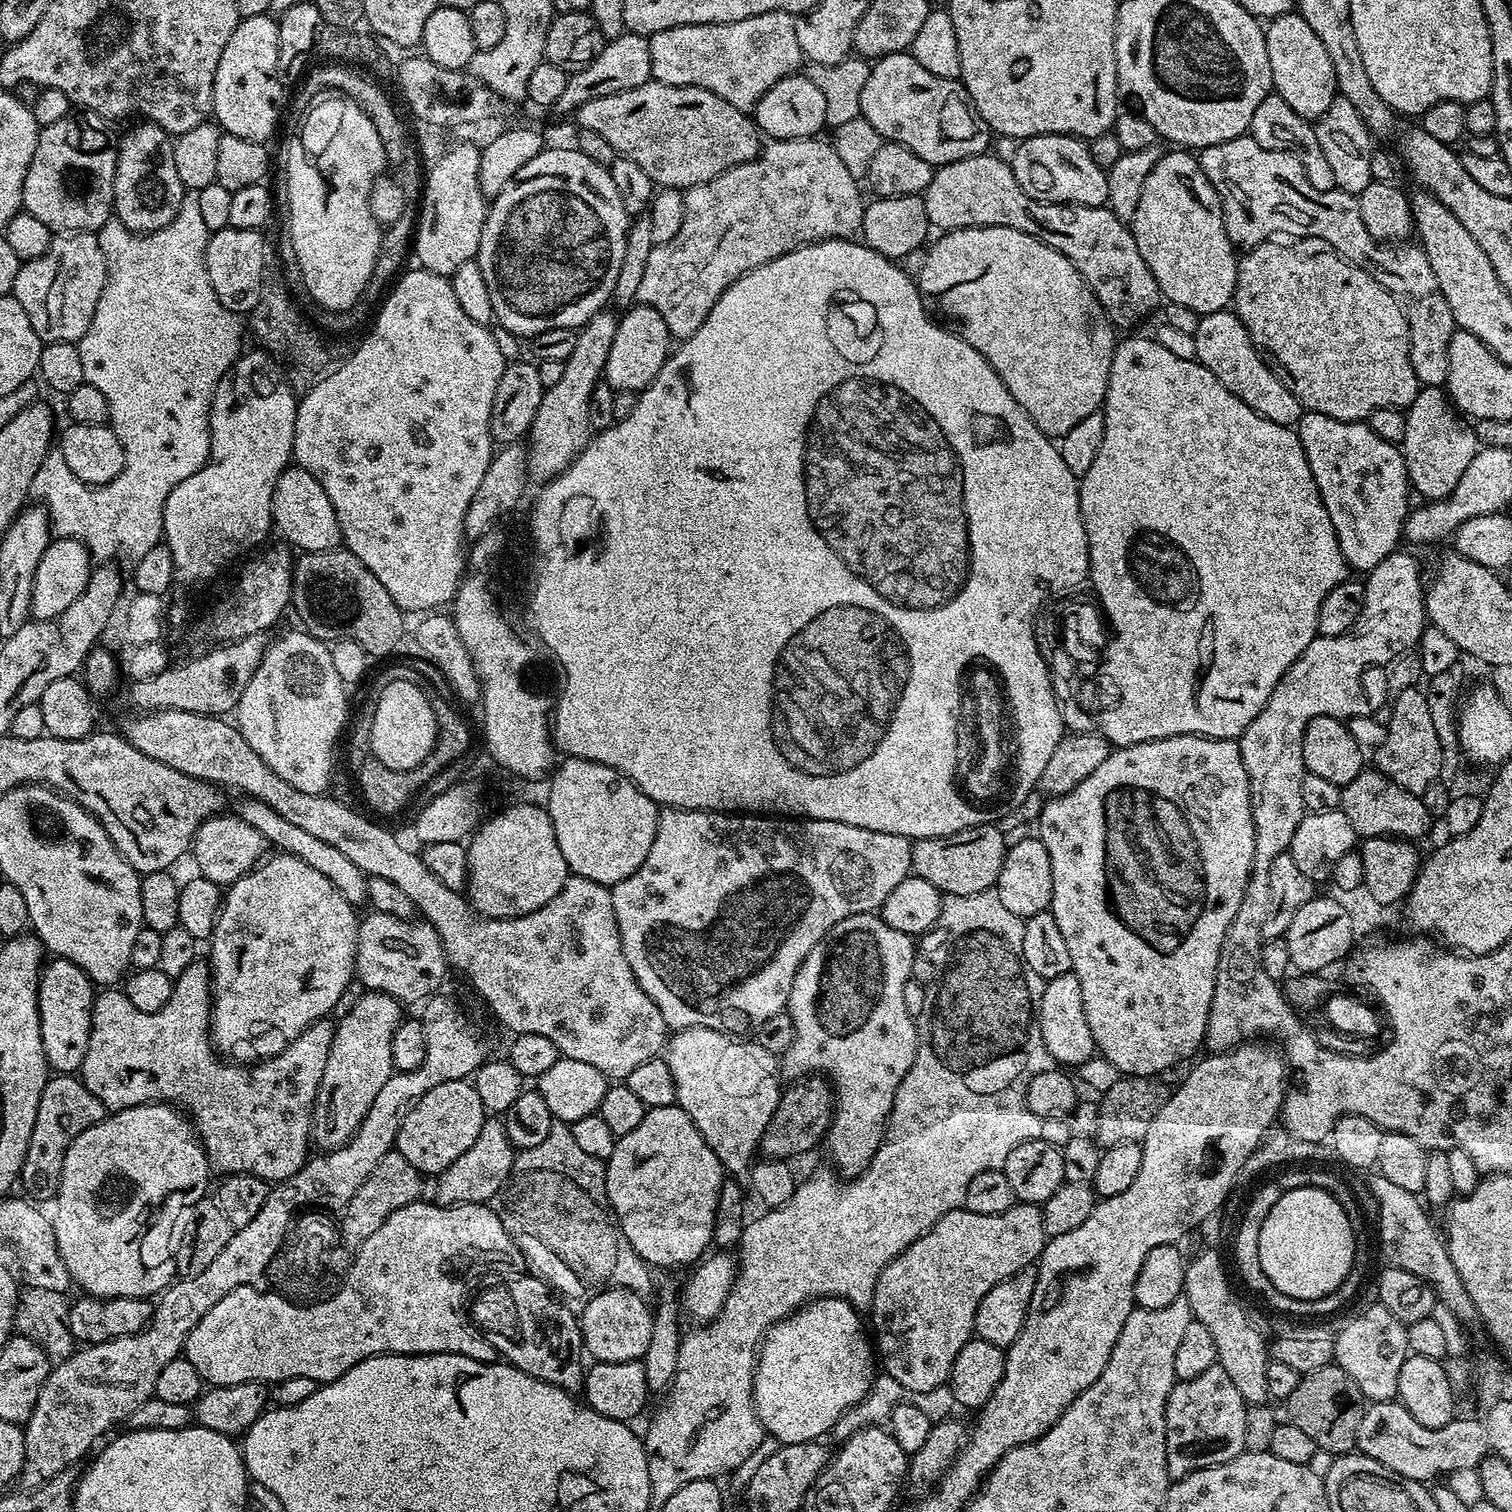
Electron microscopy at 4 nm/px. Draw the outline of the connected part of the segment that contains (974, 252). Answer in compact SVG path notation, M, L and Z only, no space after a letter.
M1006 226L954 228L937 236L940 237L936 241L933 239L932 248L930 244L926 251L926 262L923 263L918 277L920 295L933 309L936 307L942 315L956 320L956 325L954 325L956 335L970 342L970 346L974 346L974 350L978 350L978 354L982 354L982 358L986 358L986 362L994 366L998 378L1002 378L1006 390L1014 394L1014 402L1018 402L1018 406L1022 406L1022 410L1030 414L1034 426L1038 426L1038 430L1042 430L1049 438L1059 438L1066 434L1066 430L1070 430L1070 426L1078 426L1078 422L1082 422L1086 414L1101 411L1104 395L1108 389L1110 362L1114 358L1114 350L1118 343L1118 332L1098 302L1098 298L1082 278L1082 274L1078 274L1074 262L1070 262L1070 258L1058 254L1058 250L1046 246L1038 238L1030 234L1022 234L1022 230L1010 230Z

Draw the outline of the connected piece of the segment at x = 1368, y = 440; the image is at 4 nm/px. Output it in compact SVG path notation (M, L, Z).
M1305 411L1301 415L1298 431L1302 442L1302 450L1306 450L1306 462L1310 462L1310 474L1314 474L1314 482L1318 486L1320 497L1326 506L1326 514L1330 514L1330 522L1334 522L1334 534L1338 534L1338 546L1340 547L1341 557L1346 561L1347 567L1349 564L1350 567L1357 568L1361 574L1372 572L1374 566L1378 566L1378 562L1382 562L1391 552L1397 551L1399 544L1396 543L1401 543L1404 522L1408 519L1410 511L1408 492L1410 493L1410 485L1403 451L1397 445L1378 438L1378 434L1374 434L1374 430L1370 430L1367 423L1354 420L1335 420L1326 414L1318 414L1317 412Z

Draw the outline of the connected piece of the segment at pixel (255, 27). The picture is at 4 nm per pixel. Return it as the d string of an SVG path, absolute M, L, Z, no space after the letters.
M271 15L245 16L237 24L214 74L212 116L227 135L271 141L284 108L284 84L278 62L278 23Z

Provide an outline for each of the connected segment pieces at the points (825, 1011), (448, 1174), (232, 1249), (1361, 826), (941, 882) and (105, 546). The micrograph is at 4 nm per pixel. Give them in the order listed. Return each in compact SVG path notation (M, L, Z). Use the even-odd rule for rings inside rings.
M859 912L838 922L806 954L790 986L787 1013L793 1020L795 1036L782 1053L782 1076L795 1082L809 1074L823 1074L834 1089L832 1125L826 1145L835 1171L844 1178L855 1178L867 1170L881 1144L888 1115L894 1106L894 1094L910 1070L916 1053L916 1021L906 1014L902 989L912 979L912 963L918 954L913 937L886 926L871 912Z
M492 1114L487 1117L478 1134L474 1138L474 1146L466 1150L459 1158L454 1158L446 1171L439 1173L436 1184L435 1199L441 1205L453 1204L488 1204L500 1193L501 1188L512 1173L512 1163L516 1160L517 1149L508 1141L504 1129L504 1121L499 1115Z
M444 995L429 996L423 1001L421 1008L424 1009L418 1013L422 1031L426 1033L426 1058L422 1058L422 1066L409 1072L393 1071L392 1076L386 1078L355 1136L343 1148L313 1155L293 1176L279 1181L269 1191L266 1202L262 1202L262 1210L258 1210L246 1226L233 1231L230 1242L222 1246L218 1258L214 1258L206 1270L185 1275L159 1293L152 1318L141 1332L81 1347L81 1352L66 1357L57 1368L55 1365L49 1371L38 1402L34 1402L34 1410L23 1425L26 1458L18 1480L24 1483L25 1489L37 1488L60 1472L69 1471L76 1466L72 1464L93 1451L92 1443L103 1432L111 1433L119 1420L127 1421L140 1409L142 1402L152 1399L158 1386L158 1374L162 1374L166 1362L183 1353L186 1338L190 1330L198 1326L202 1314L222 1302L230 1290L242 1286L254 1288L265 1283L271 1259L286 1234L288 1223L297 1213L309 1206L320 1210L345 1209L368 1175L379 1169L382 1158L393 1151L406 1114L414 1110L422 1094L434 1090L434 1086L442 1086L442 1082L468 1080L484 1065L490 1052L483 1034L454 1001Z
M1375 770L1362 771L1354 782L1341 787L1339 811L1346 814L1350 826L1360 838L1403 838L1420 842L1434 824L1434 818L1430 810L1426 810L1421 797L1410 790L1402 790L1398 782Z
M992 822L958 830L949 836L931 836L912 841L912 872L926 878L944 896L969 896L996 887L1006 851L1006 836Z
M195 194L185 195L176 217L156 232L143 234L132 232L122 221L113 218L100 227L98 235L100 249L106 258L106 266L108 267L108 281L104 283L102 298L98 298L98 306L92 321L96 324L104 324L104 352L116 352L116 388L120 388L120 392L116 392L116 396L120 396L120 400L116 400L116 423L111 428L120 437L124 447L124 468L118 474L118 478L114 478L109 484L91 485L78 479L70 470L70 466L66 466L66 462L60 457L59 451L52 450L49 451L48 456L42 462L38 474L34 474L31 495L35 499L37 496L41 500L37 501L47 512L55 535L82 542L88 548L88 553L92 555L93 561L112 562L117 559L115 556L125 556L129 562L135 562L142 559L156 544L161 543L164 534L162 514L170 490L174 490L174 486L178 486L178 482L190 478L190 474L198 471L208 460L208 451L210 450L208 419L212 409L212 395L216 393L218 382L232 370L232 365L241 355L240 339L243 338L244 332L246 336L246 328L245 325L244 328L240 325L241 317L237 313L226 310L226 306L222 306L222 302L218 302L218 294L214 294L214 286L210 286L210 278L206 274L206 266L204 265L204 251L208 245L210 233L205 220L202 218L202 213L198 210L198 198Z

